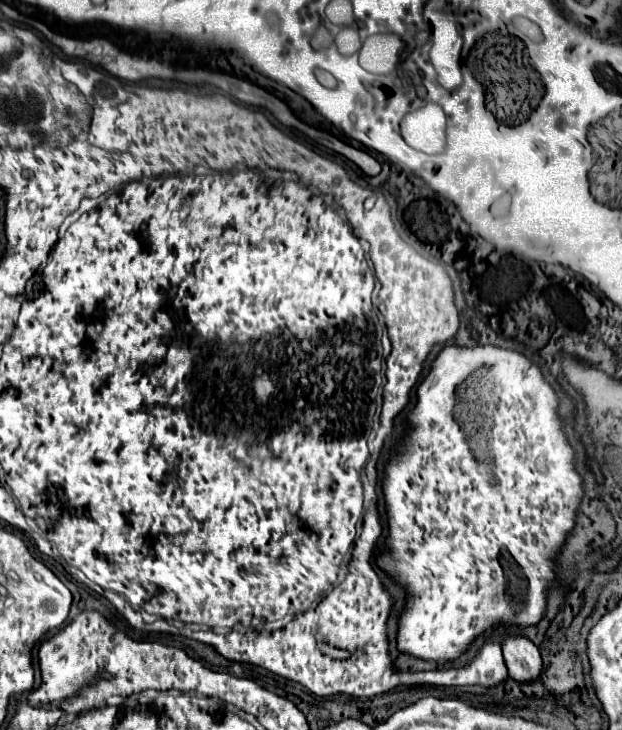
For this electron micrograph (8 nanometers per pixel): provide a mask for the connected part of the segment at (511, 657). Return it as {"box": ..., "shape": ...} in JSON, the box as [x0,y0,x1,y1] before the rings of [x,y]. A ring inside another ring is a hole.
{"box":[503,637,543,683],"shape":[[[505,637],[503,657],[509,667],[509,675],[519,683],[531,683],[539,679],[543,661],[539,649],[525,637]]]}

